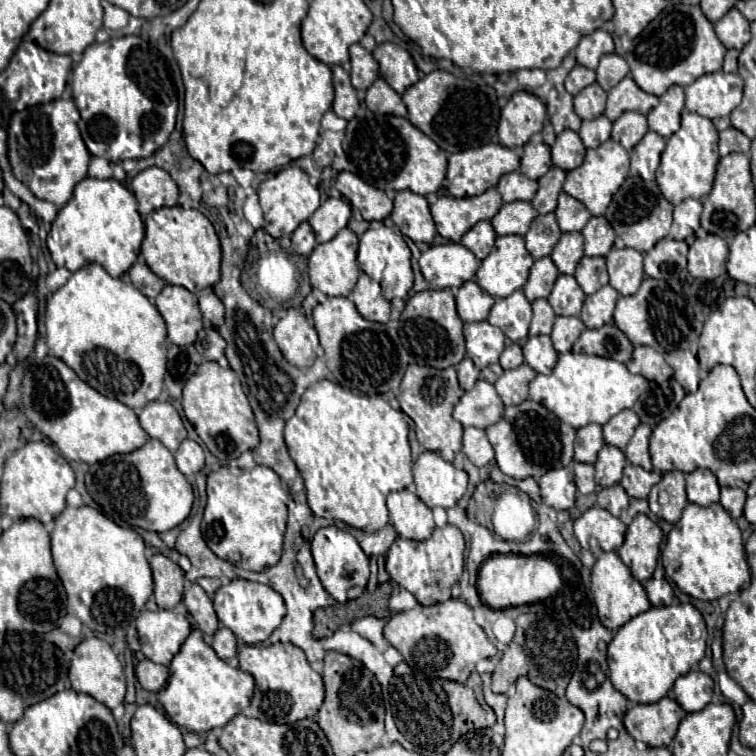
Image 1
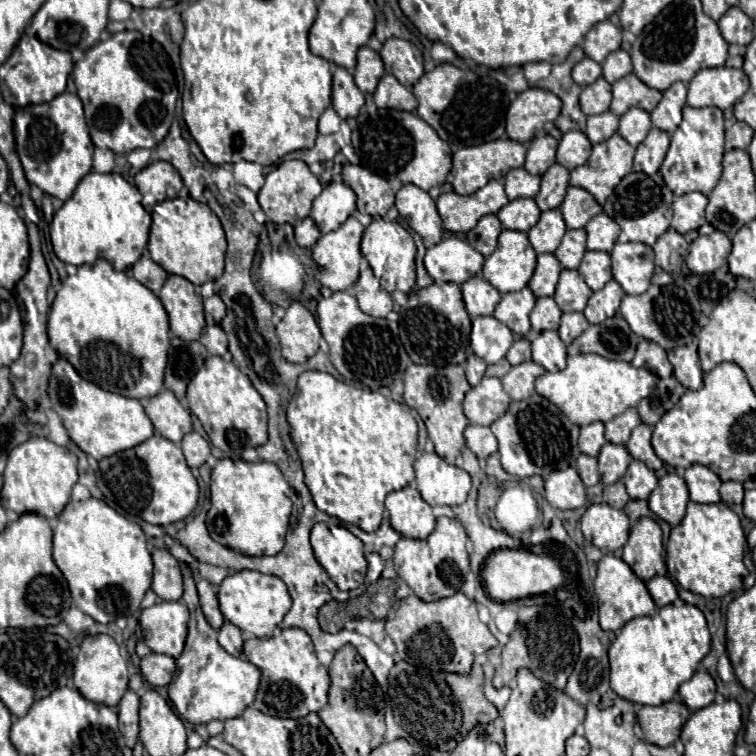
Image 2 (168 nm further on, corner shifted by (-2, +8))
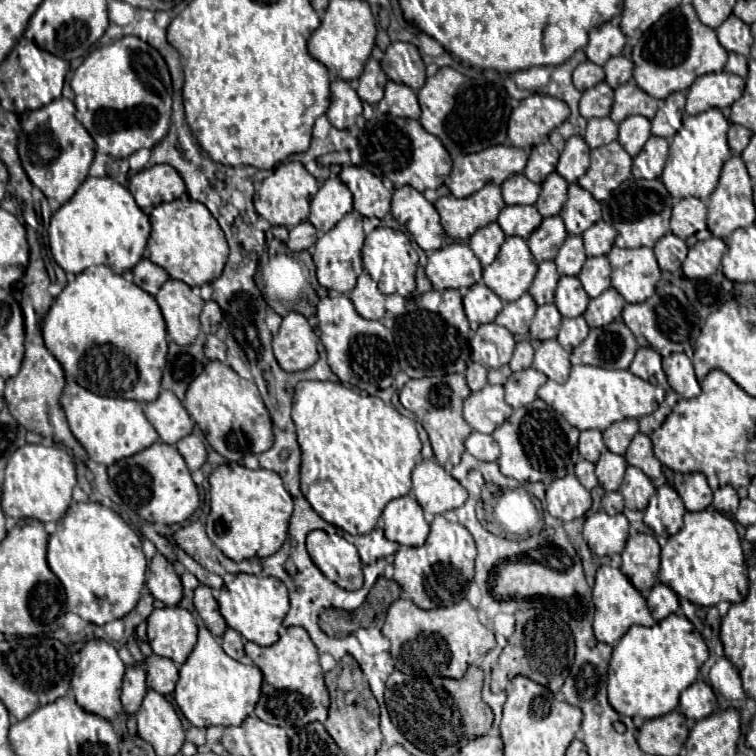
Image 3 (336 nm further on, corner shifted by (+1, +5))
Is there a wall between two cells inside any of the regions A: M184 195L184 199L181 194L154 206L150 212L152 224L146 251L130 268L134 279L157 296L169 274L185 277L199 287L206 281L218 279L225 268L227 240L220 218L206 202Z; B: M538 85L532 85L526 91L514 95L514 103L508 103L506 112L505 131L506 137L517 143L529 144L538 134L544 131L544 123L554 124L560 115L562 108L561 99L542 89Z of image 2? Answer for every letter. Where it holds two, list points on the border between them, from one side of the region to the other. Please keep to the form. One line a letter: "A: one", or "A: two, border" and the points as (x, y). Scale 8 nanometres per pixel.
A: two, border (146, 250), (149, 256), (168, 274)
B: one

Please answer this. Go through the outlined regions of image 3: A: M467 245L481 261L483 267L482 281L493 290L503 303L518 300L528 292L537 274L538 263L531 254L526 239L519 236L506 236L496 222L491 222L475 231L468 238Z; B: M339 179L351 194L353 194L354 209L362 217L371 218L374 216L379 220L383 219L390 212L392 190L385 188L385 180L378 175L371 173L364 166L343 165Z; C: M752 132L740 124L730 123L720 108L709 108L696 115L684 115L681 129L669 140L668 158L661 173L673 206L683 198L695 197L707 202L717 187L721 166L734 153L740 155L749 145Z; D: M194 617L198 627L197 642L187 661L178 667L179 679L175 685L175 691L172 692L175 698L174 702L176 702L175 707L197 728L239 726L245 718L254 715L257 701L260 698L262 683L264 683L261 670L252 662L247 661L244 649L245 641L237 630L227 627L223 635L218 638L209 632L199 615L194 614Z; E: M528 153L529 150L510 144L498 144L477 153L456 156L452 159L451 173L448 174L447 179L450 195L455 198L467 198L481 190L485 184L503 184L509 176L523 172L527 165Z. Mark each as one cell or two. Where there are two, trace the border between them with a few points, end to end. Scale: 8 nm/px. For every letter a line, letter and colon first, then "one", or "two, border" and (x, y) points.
A: two, border (506, 236), (501, 242), (494, 260), (483, 267)
B: one
C: two, border (730, 123), (727, 131), (727, 145), (733, 153)
D: two, border (219, 638), (220, 647), (230, 657), (247, 661)
E: one

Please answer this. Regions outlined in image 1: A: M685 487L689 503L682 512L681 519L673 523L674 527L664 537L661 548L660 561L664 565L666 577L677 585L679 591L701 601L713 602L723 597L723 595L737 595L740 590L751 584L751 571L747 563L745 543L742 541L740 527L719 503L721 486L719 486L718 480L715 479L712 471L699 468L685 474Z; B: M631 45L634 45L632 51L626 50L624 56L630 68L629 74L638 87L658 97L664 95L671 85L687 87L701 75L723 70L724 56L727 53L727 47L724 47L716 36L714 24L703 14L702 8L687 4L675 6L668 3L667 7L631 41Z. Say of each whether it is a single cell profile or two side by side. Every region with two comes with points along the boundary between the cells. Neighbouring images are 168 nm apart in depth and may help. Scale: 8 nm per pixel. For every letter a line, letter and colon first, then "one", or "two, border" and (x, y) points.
A: two, border (689, 502), (695, 502), (702, 506), (714, 502), (718, 503)
B: one

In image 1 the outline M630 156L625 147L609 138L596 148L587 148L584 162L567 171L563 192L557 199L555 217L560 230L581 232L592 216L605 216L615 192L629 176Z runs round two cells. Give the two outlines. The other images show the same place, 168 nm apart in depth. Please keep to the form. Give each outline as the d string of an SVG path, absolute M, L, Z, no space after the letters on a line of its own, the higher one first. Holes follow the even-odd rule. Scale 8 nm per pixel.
M609 138L596 148L587 148L584 162L573 171L567 171L563 192L583 203L592 216L605 216L613 195L629 176L630 164L627 149Z
M561 192L557 199L555 217L560 230L566 233L581 232L592 215L583 203L565 192Z

